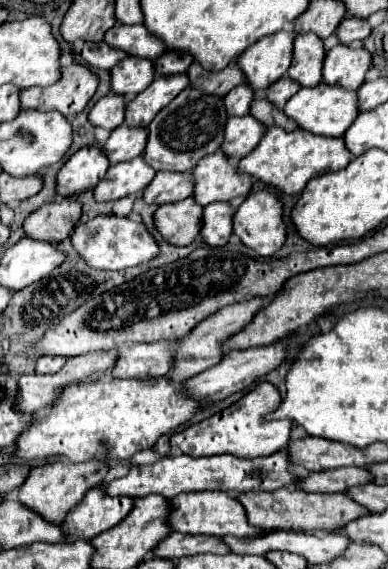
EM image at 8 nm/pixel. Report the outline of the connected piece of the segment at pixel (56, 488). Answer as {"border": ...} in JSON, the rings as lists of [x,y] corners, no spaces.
{"border":[[[54,461],[52,465],[42,465],[42,467],[34,467],[26,481],[22,483],[22,487],[18,489],[18,501],[28,507],[30,511],[38,513],[44,521],[60,525],[62,517],[66,517],[66,509],[70,509],[70,505],[78,505],[78,501],[84,497],[84,493],[88,489],[92,489],[94,485],[98,485],[98,481],[104,481],[108,473],[108,467],[104,461],[88,461],[82,465],[74,465],[74,463],[66,463],[66,461]]]}

